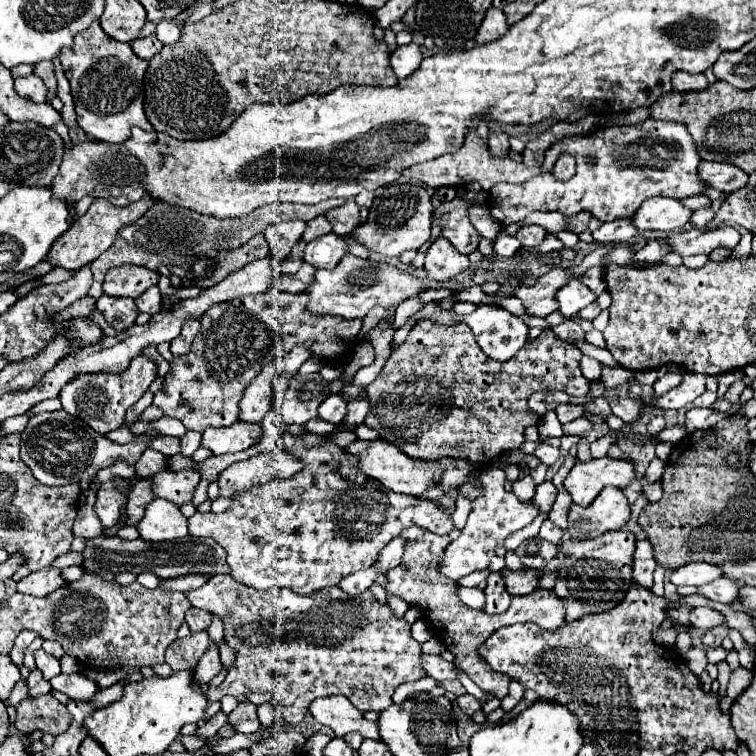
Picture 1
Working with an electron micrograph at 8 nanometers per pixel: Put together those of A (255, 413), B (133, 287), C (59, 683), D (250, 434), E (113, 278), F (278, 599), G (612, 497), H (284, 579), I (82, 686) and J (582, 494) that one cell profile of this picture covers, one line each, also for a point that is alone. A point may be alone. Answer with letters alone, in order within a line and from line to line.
A
B E
C I
D
F
G
H
J

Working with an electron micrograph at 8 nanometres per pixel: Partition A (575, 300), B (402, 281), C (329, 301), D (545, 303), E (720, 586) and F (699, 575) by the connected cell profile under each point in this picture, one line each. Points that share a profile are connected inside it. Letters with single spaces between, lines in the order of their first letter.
A
B C
D
E
F

